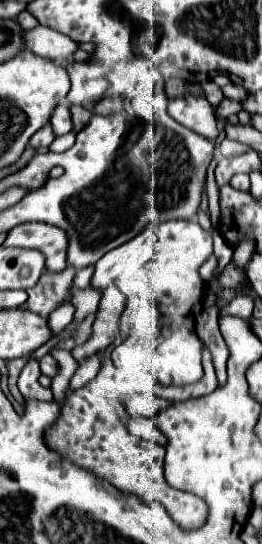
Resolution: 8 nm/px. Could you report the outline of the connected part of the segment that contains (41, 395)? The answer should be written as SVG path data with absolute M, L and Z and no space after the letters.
M30 359L18 379L18 389L24 399L36 399L36 401L52 401L52 391L44 389L38 379L40 379L40 367L36 359Z

